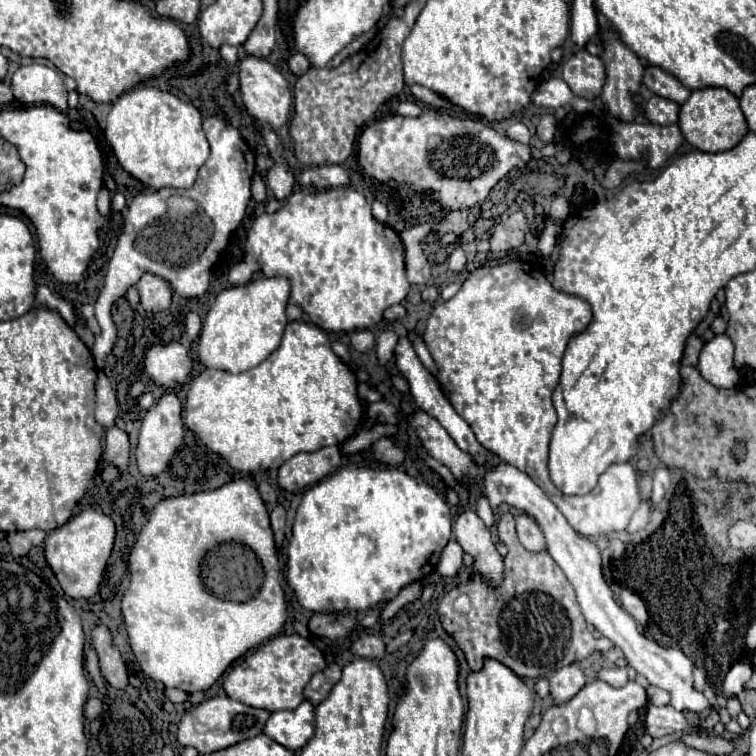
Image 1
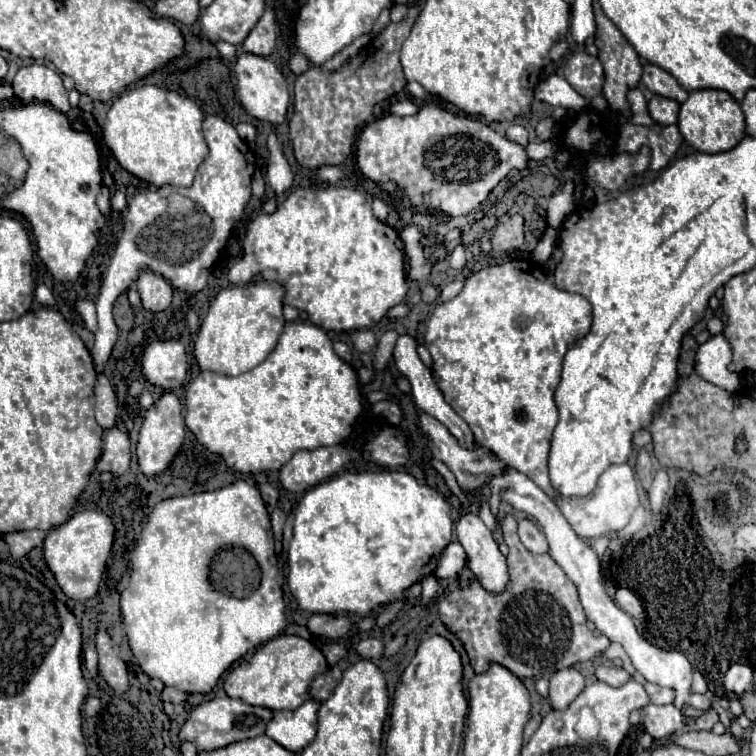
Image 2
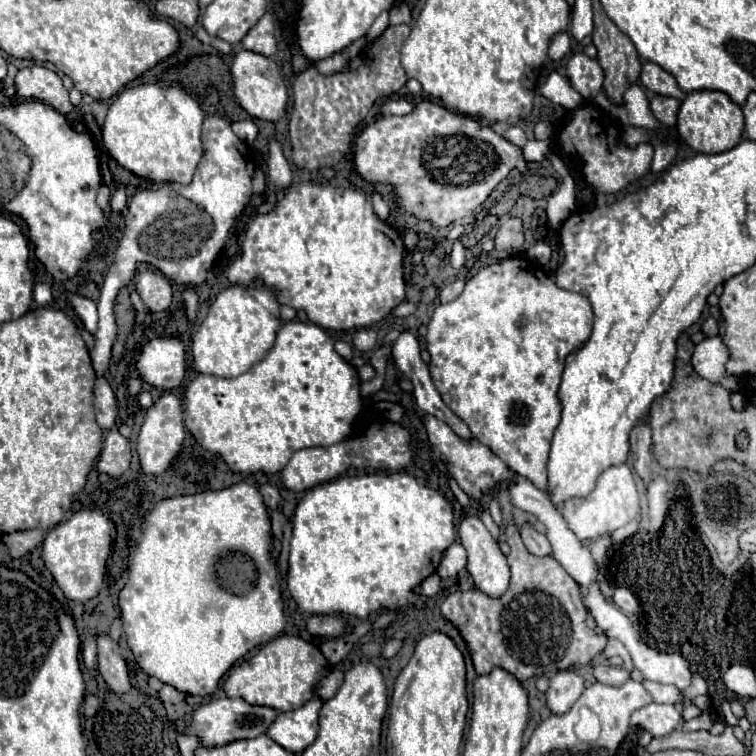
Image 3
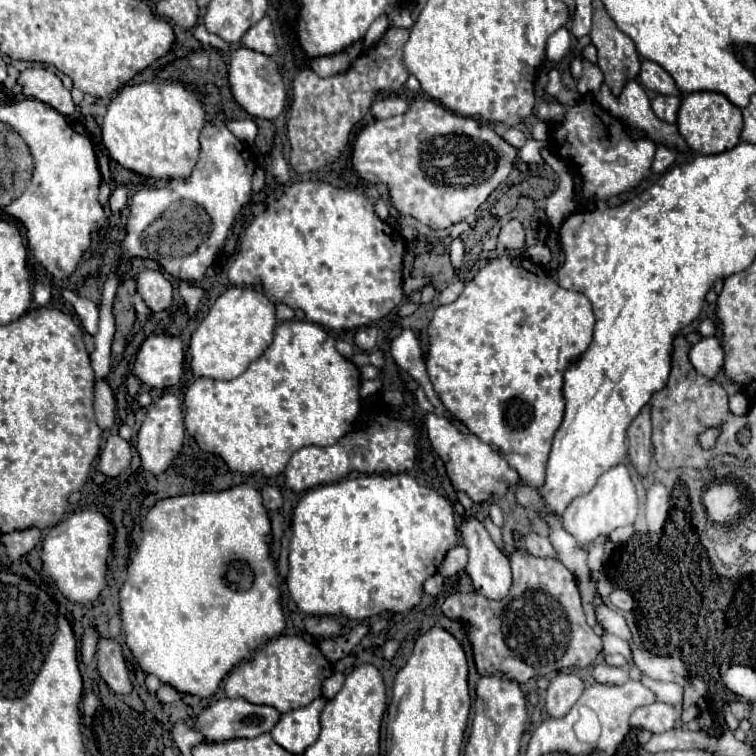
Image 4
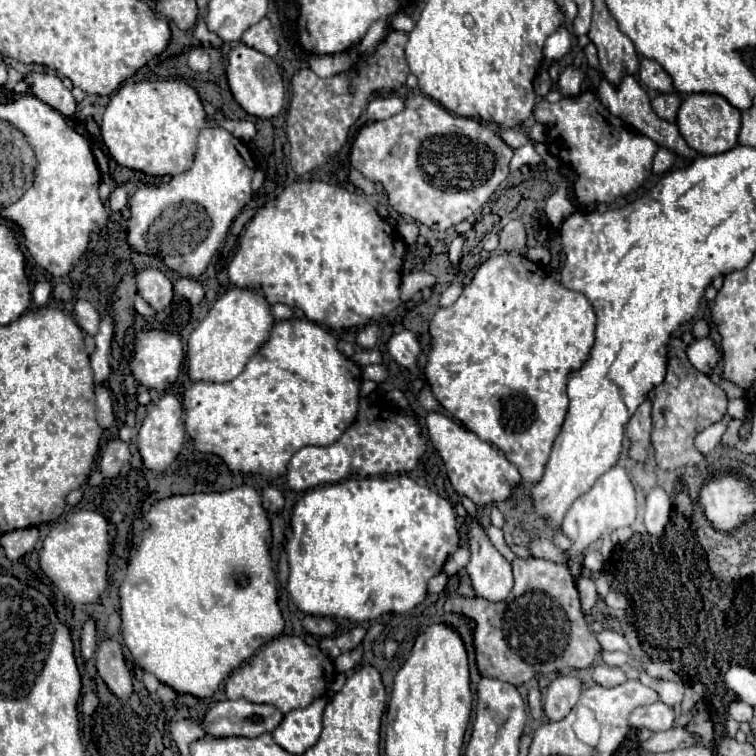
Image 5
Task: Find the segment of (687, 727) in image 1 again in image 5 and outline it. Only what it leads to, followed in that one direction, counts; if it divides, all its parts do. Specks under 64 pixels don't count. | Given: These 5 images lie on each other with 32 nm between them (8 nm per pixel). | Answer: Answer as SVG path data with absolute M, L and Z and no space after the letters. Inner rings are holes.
M654 702L650 706L638 706L630 714L628 724L632 728L648 728L652 732L668 730L674 726L674 710L666 706L664 702Z

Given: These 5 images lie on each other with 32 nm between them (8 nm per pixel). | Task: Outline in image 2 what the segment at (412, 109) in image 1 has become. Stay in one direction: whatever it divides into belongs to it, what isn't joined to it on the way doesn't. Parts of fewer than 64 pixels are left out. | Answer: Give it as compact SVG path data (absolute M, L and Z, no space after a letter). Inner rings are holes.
M410 100L394 102L394 104L390 104L390 108L388 108L388 112L390 112L390 114L396 114L396 116L408 116L408 114L414 114L416 110L418 110L418 106L416 106L414 102L410 102Z

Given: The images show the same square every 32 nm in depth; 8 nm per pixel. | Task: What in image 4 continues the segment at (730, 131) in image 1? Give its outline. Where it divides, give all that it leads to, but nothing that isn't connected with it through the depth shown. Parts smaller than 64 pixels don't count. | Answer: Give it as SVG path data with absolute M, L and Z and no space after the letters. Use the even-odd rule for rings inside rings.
M692 92L682 98L678 110L678 132L684 136L686 144L698 154L720 154L732 150L740 142L742 112L730 100L718 92Z

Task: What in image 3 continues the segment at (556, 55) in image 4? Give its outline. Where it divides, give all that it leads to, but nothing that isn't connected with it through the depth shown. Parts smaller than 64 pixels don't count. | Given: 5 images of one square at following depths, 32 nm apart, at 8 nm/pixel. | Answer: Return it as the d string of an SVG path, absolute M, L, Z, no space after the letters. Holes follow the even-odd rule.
M562 30L552 38L550 48L548 48L548 56L550 56L550 60L562 60L568 50L570 50L570 36Z

